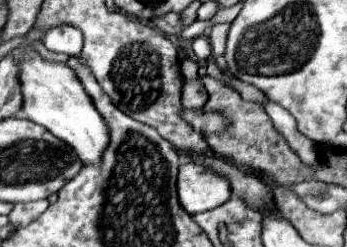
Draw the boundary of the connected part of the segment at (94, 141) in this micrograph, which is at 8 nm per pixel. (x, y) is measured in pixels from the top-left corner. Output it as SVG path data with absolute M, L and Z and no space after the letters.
M21 53L19 57L19 79L23 93L21 115L37 125L43 125L55 137L65 141L77 153L83 165L99 165L109 145L109 129L105 125L105 119L95 111L91 97L85 93L75 73L65 63L43 61L39 53Z

